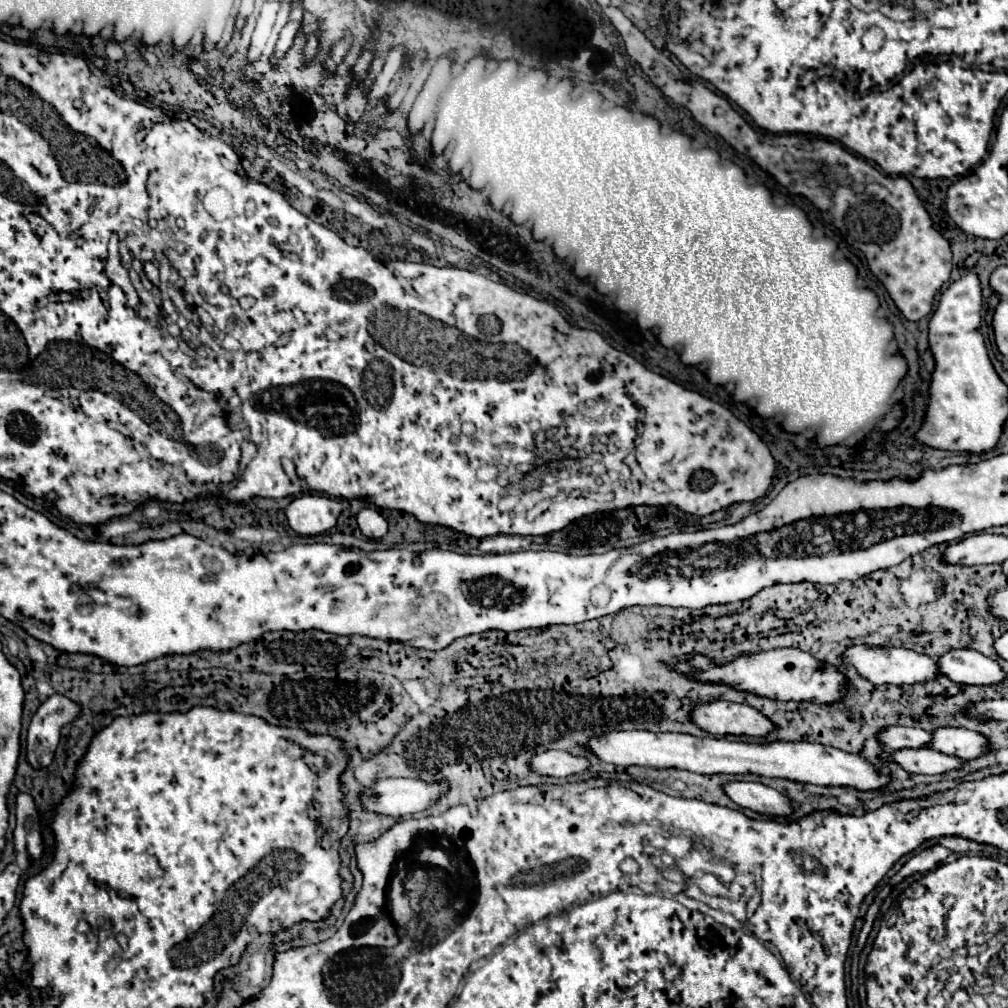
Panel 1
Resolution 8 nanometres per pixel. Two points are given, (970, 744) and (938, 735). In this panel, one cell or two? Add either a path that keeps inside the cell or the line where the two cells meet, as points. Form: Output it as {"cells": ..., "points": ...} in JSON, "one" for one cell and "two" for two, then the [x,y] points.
{"cells":"one","points":[[954,738]]}

